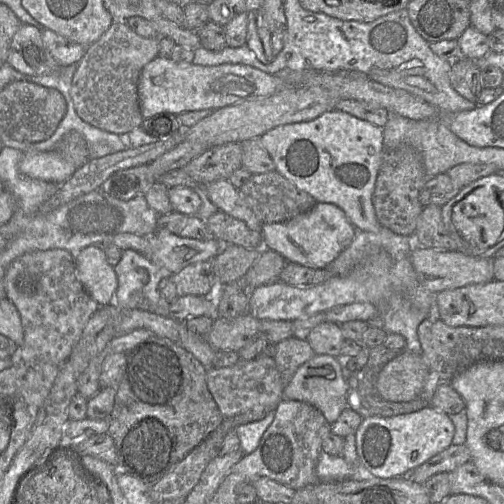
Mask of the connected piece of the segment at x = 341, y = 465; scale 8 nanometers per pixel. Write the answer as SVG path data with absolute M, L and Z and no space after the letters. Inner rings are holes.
M324 451L319 454L316 474L321 482L369 480L374 477L363 464L350 465L342 456L333 456Z

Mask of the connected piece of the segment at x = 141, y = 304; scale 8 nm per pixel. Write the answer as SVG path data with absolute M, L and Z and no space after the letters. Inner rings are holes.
M131 249L123 250L121 260L114 267L114 270L118 279L114 300L115 305L122 309L140 308L140 310L154 312L158 315L169 316L169 302L161 295L159 283L164 277L173 274L165 272L147 257Z

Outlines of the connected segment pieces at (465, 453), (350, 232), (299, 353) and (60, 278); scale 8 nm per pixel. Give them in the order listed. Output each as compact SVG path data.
M465 443L451 444L442 452L413 469L408 477L418 484L423 484L431 476L441 472L449 473L468 461L471 461L471 454Z
M316 203L309 211L288 221L264 224L263 248L279 253L287 262L324 269L352 242L356 228L344 211L331 203Z
M290 337L274 346L274 359L284 388L297 369L315 355L306 339Z
M64 249L32 251L8 267L4 277L6 298L17 308L24 332L23 343L11 355L12 366L43 363L62 366L89 319L100 308L77 277L75 256Z

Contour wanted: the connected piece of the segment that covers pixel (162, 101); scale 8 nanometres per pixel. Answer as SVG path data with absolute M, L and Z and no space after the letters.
M158 56L143 67L138 95L142 116L148 119L159 113L180 115L195 110L215 111L250 99L271 96L286 87L281 77L244 64L203 66Z

